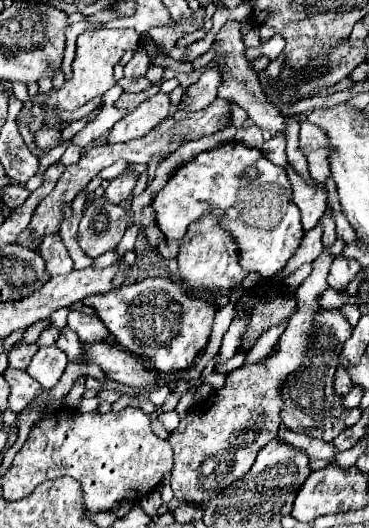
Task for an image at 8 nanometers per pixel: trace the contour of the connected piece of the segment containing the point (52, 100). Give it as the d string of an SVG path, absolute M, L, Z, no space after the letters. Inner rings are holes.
M98 29L98 31L82 33L78 37L78 51L72 63L70 81L66 81L60 89L50 89L48 93L36 93L34 97L30 97L30 101L48 107L56 119L62 119L60 111L76 111L78 107L86 105L94 97L100 97L110 87L114 87L116 85L116 79L112 75L114 65L120 63L126 51L136 51L138 45L140 45L140 35L134 29Z

